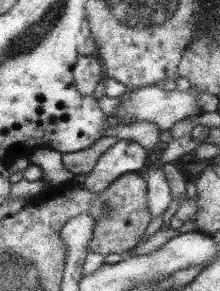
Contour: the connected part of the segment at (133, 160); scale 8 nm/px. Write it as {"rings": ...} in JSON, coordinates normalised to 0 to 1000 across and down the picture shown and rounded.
{"rings":[[[582,478],[532,481],[450,546],[400,598],[341,601],[364,639],[405,656],[455,660],[573,595],[636,595],[659,574],[673,526],[659,509],[618,502]]]}

